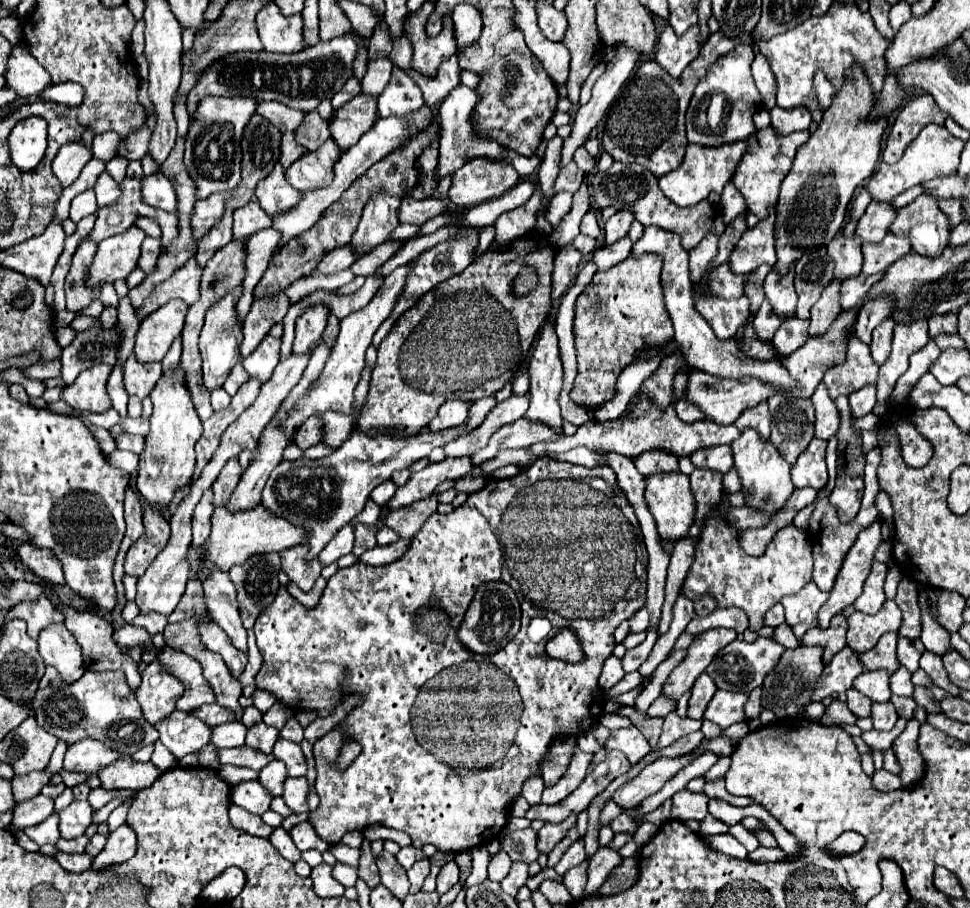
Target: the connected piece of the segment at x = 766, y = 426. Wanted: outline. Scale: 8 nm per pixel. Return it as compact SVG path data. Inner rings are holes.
M766 401L760 403L758 407L746 409L746 411L736 419L734 425L736 425L740 431L752 427L752 429L758 431L758 435L760 435L764 441L768 441L768 437L770 437L770 413L768 413Z

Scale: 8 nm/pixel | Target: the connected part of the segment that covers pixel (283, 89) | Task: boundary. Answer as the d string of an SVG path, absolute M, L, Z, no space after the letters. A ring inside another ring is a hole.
M358 35L336 37L330 43L318 43L316 47L304 49L294 55L266 53L266 51L246 51L226 55L206 67L198 75L196 85L188 93L188 103L198 103L212 93L228 95L254 95L262 101L280 101L292 109L312 111L320 101L332 99L334 93L352 77L352 63L358 51Z

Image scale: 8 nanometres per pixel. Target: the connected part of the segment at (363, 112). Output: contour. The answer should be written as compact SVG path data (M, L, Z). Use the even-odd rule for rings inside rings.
M358 93L354 99L338 107L328 121L332 139L340 149L348 149L374 125L376 121L376 97Z

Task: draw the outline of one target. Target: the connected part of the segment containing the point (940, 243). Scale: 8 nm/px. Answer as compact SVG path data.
M920 195L910 205L896 213L890 227L894 235L906 235L912 251L924 257L936 257L948 245L948 219L938 209L938 201L932 195Z

